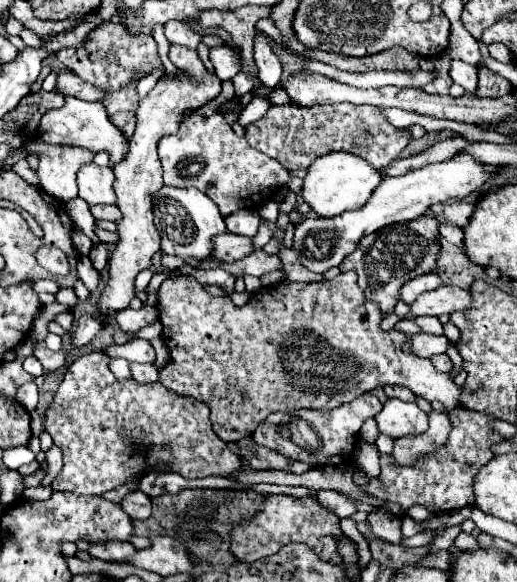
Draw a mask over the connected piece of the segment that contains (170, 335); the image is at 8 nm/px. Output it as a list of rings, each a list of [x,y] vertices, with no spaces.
[[[347,271],[347,273],[339,273],[337,277],[329,279],[329,281],[319,281],[319,283],[289,283],[289,281],[281,281],[277,285],[271,287],[263,287],[259,293],[255,293],[255,297],[245,305],[245,307],[235,307],[229,295],[223,297],[213,297],[211,293],[205,291],[205,287],[193,279],[193,277],[177,277],[177,279],[165,279],[163,285],[159,287],[159,301],[157,301],[157,311],[159,311],[159,321],[163,325],[163,341],[171,351],[171,365],[167,365],[165,369],[159,371],[159,383],[167,389],[171,389],[177,395],[189,395],[197,401],[203,401],[209,405],[211,409],[211,425],[213,431],[219,439],[223,441],[241,441],[251,437],[251,433],[255,431],[255,427],[265,421],[267,415],[275,413],[275,411],[295,411],[295,409],[329,409],[329,407],[339,407],[343,403],[349,403],[351,399],[355,399],[361,393],[373,391],[379,385],[403,385],[409,387],[415,395],[425,397],[427,401],[441,401],[445,405],[447,411],[461,407],[461,393],[465,391],[463,385],[457,385],[455,379],[449,373],[441,373],[437,371],[429,359],[417,357],[417,355],[407,355],[401,351],[401,345],[405,341],[405,333],[399,331],[387,331],[383,333],[379,329],[379,323],[383,319],[383,313],[379,311],[379,307],[373,301],[367,301],[363,297],[363,291],[357,285],[357,277],[355,273]]]

